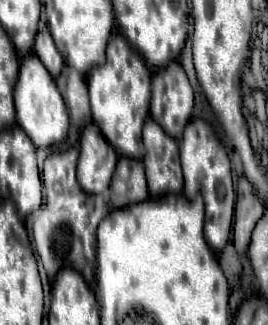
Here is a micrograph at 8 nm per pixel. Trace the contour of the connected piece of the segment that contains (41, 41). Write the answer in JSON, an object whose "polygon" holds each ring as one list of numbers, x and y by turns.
{"polygon":[[38,33,36,35,36,45,34,45,34,53,38,55,38,59,44,63,44,67,48,67,48,73,52,75,52,79,56,79,64,67,62,55,58,53,50,33]]}

